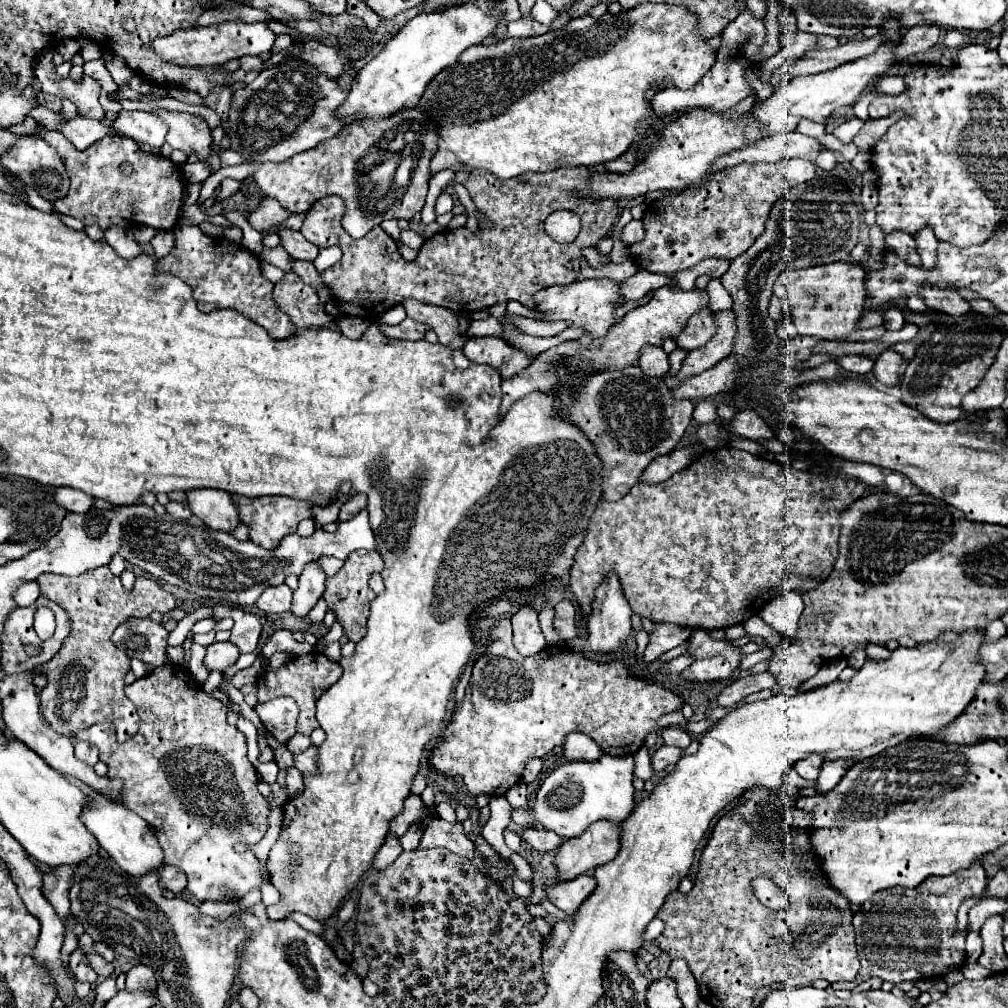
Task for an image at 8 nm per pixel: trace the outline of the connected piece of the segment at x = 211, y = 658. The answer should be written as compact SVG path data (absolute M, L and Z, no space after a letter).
M214 642L206 648L204 664L208 670L224 672L228 666L232 666L238 660L240 652L232 642Z

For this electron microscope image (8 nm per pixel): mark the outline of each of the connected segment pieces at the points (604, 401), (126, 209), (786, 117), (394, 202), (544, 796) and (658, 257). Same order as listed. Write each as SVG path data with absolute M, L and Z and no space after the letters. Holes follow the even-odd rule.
M630 366L626 370L616 372L596 372L592 376L578 378L582 384L576 390L568 390L568 398L560 398L564 408L568 410L568 420L578 424L578 428L592 440L598 458L602 460L602 500L616 502L628 494L632 486L638 484L642 470L656 458L672 452L684 430L688 428L694 412L694 402L690 400L674 400L664 378L648 378L638 366Z
M46 132L42 138L62 156L72 182L68 196L56 202L56 210L60 214L74 216L82 220L84 226L98 224L102 230L108 230L118 222L124 224L126 220L134 220L156 230L172 230L180 216L184 198L184 180L180 176L180 168L172 160L146 154L132 138L122 136L106 136L86 150L76 150L62 132ZM124 162L132 164L132 172L128 176L120 172Z
M888 20L882 30L888 34L890 40L886 44L882 44L876 50L876 54L860 58L860 60L854 60L854 62L848 62L848 64L842 64L838 68L832 68L832 70L826 70L826 72L820 72L820 74L798 76L790 84L776 88L774 94L768 96L764 102L756 102L750 112L752 112L752 116L756 116L756 120L760 120L760 124L764 124L764 136L762 138L774 136L778 132L794 132L802 118L824 124L826 118L834 110L844 108L844 106L854 106L858 96L876 78L880 78L884 72L888 72L890 66L896 64L894 62L894 48L898 46L898 42L902 38L902 30L904 28L900 26L898 20Z
M402 110L396 116L390 116L388 120L380 122L352 122L344 126L334 138L320 142L316 148L308 152L300 152L284 162L266 162L266 164L248 164L250 176L260 186L260 190L266 196L272 196L280 202L282 208L286 208L292 214L308 212L312 204L328 194L340 196L346 204L346 212L342 218L344 230L352 238L362 238L366 232L370 232L374 226L378 226L384 220L390 218L404 218L412 220L416 212L422 210L426 192L428 192L428 176L430 176L430 158L436 152L438 142L438 130L432 122L420 120L420 110Z
M604 754L596 762L564 762L558 766L540 786L536 804L532 810L512 810L512 822L520 826L532 826L540 822L544 828L556 832L562 838L580 836L592 822L608 820L620 824L630 816L634 808L634 758L632 756L608 756Z
M788 158L776 164L740 164L736 168L718 172L708 180L708 184L702 184L700 188L686 188L682 194L664 196L660 200L654 200L646 206L644 212L644 230L646 236L642 242L632 244L628 248L630 258L648 272L664 272L672 274L678 270L686 270L702 262L704 258L728 258L734 260L742 252L746 252L752 242L762 234L764 222L768 220L768 212L776 200L780 200L788 190L792 190L798 184L804 184L816 176L816 166L806 160Z

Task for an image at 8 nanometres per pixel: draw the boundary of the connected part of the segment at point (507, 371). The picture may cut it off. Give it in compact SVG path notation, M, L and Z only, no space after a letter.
M470 336L464 344L464 356L476 364L490 364L494 366L503 379L516 376L520 370L534 362L532 356L510 348L504 340L494 336L476 338Z

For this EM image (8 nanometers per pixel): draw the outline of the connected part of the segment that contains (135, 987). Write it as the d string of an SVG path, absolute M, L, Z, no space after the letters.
M138 964L126 974L126 992L154 992L156 990L156 974L152 968Z

